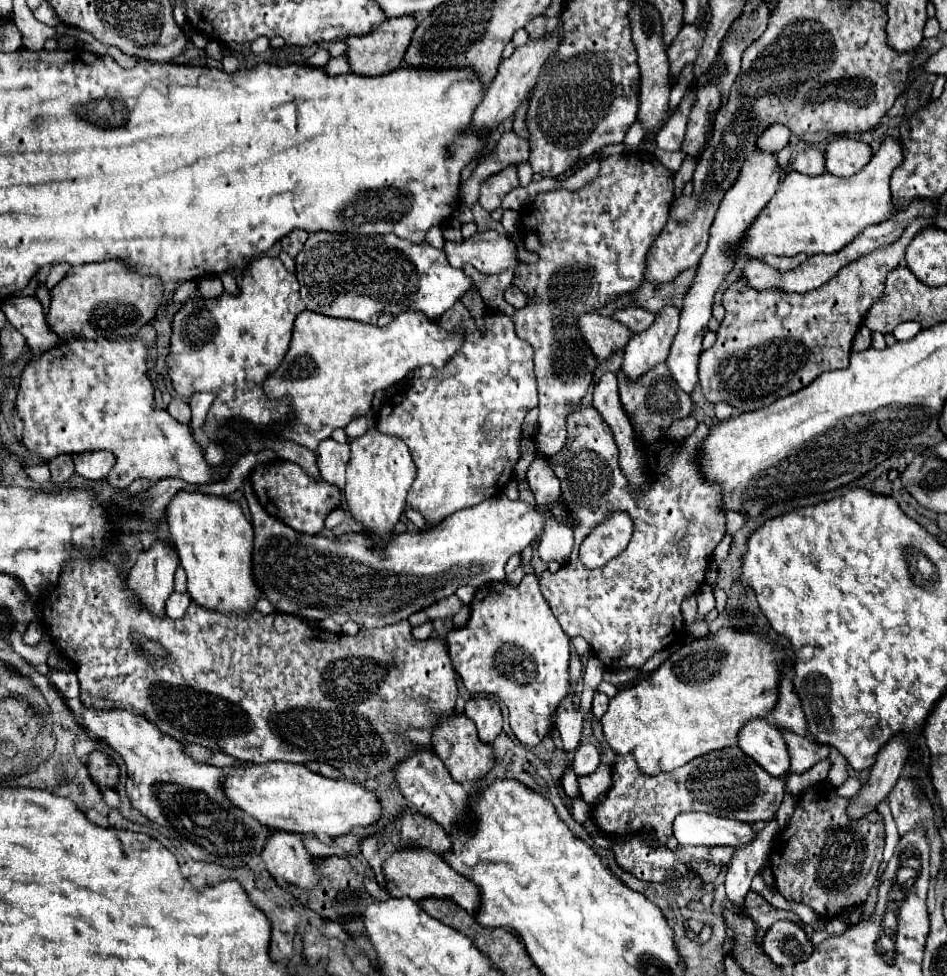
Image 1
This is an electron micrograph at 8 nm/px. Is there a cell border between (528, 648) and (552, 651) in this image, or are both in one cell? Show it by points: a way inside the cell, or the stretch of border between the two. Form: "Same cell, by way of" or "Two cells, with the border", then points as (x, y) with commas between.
Same cell, by way of (544, 641)

